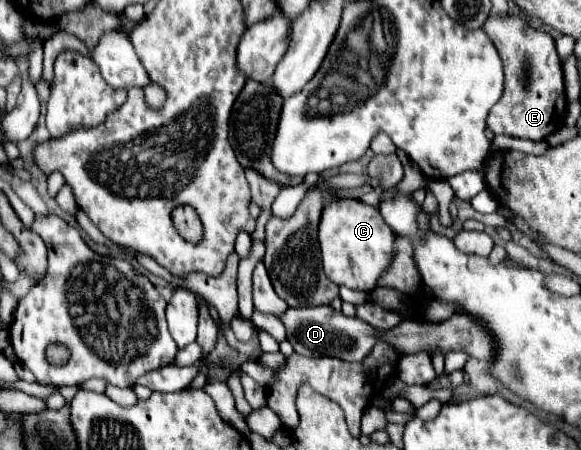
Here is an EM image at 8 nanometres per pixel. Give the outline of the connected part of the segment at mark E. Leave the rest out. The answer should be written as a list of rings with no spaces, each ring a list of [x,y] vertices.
[[[518,16],[488,18],[482,26],[494,42],[504,64],[504,92],[502,98],[490,108],[488,126],[494,134],[506,134],[526,140],[544,140],[556,132],[564,122],[564,80],[562,64],[554,48],[554,38],[542,30],[528,26]]]

